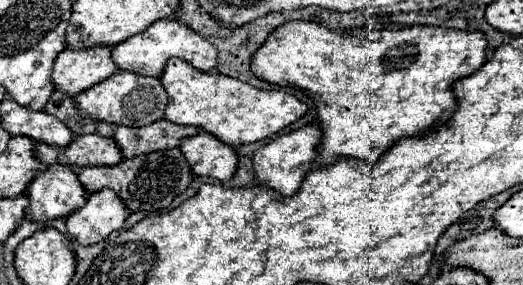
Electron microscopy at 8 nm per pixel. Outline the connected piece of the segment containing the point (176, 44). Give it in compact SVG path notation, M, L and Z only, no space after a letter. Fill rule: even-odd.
M174 18L156 20L156 24L150 24L144 32L132 36L132 40L124 40L124 44L118 44L116 48L112 48L112 60L116 62L118 68L130 70L130 72L136 72L142 76L160 76L164 72L168 58L172 58L172 56L182 58L204 72L212 72L218 66L218 60L216 60L218 50L214 48L214 44L204 40L204 36L200 36L190 26L176 22Z

